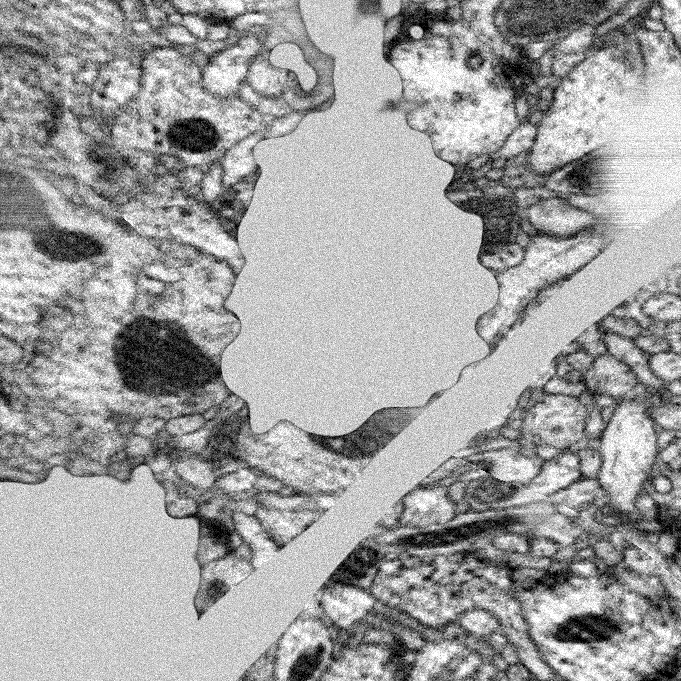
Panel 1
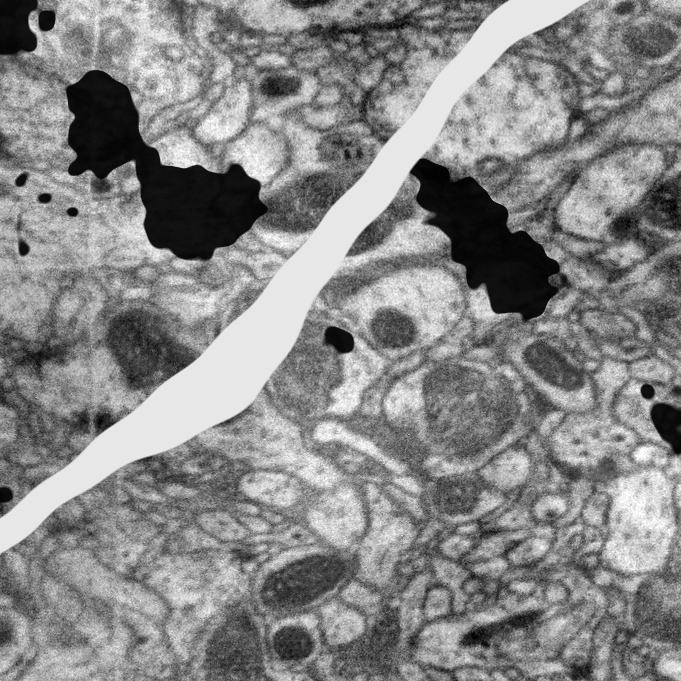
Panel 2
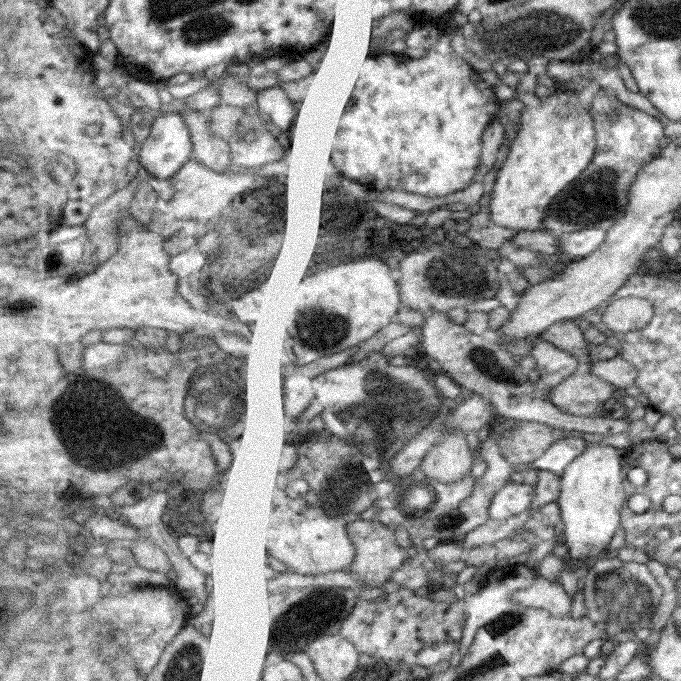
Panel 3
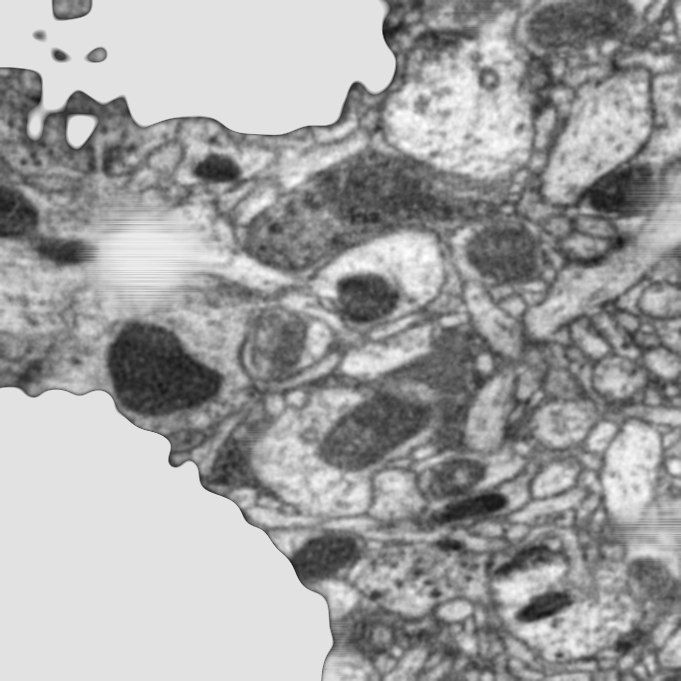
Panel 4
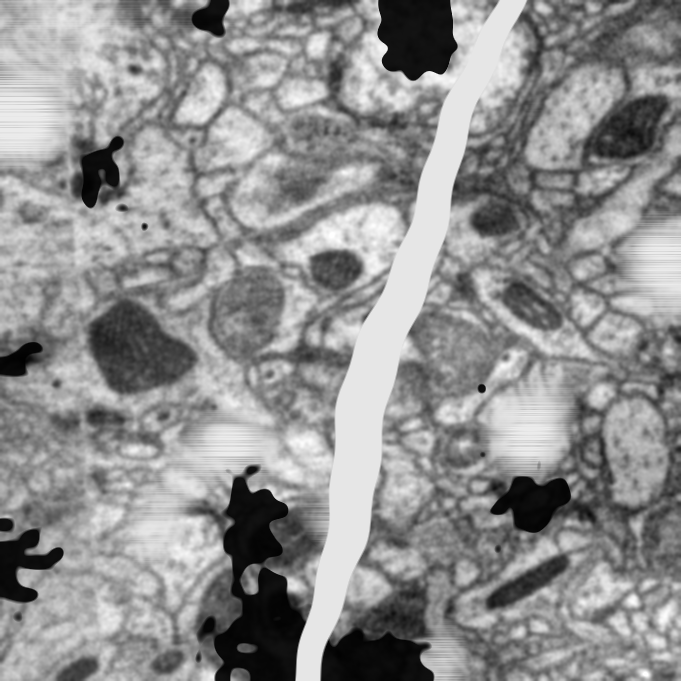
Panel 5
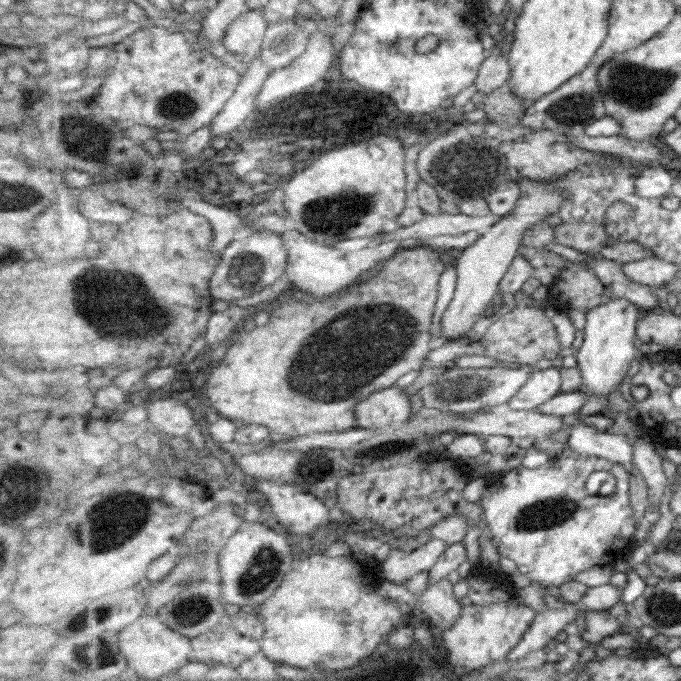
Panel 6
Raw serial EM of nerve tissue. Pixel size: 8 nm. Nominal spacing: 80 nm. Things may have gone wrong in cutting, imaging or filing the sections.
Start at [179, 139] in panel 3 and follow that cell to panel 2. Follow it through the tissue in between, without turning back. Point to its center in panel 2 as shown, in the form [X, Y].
[229, 118]

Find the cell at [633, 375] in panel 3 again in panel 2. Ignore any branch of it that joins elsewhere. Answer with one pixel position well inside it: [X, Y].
[650, 369]

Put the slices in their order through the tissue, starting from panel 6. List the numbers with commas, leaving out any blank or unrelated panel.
6, 1, 4, 3, 5, 2

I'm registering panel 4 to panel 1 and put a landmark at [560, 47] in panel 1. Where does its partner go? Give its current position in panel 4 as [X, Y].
[570, 61]

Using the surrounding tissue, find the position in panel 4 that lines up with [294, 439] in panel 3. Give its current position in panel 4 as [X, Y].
[312, 386]

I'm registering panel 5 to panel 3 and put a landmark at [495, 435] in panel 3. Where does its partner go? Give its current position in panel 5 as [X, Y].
[540, 375]

